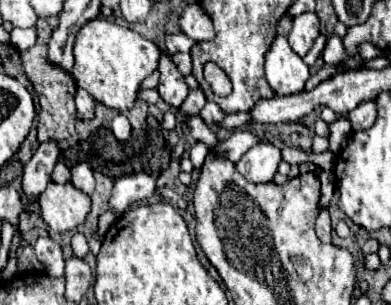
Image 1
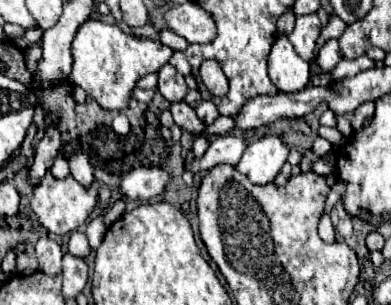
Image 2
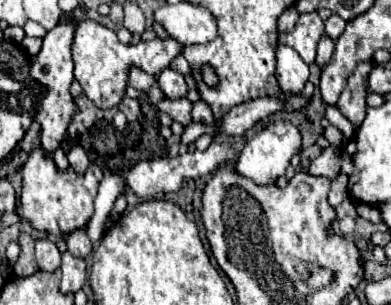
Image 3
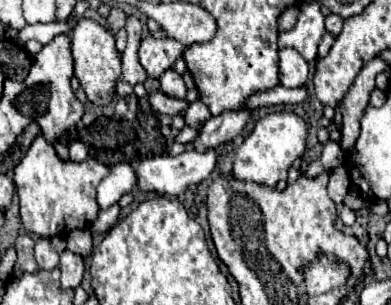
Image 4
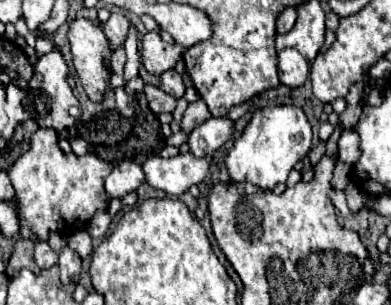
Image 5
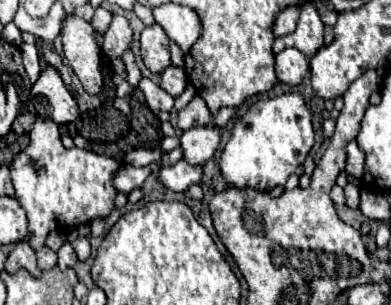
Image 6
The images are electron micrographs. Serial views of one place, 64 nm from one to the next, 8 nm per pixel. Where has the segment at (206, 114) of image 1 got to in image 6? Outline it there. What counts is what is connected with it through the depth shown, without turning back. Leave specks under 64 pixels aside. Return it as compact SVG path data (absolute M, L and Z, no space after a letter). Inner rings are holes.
M194 96L192 102L178 112L178 128L190 130L194 126L206 126L212 122L212 114L206 106L206 102L200 96Z

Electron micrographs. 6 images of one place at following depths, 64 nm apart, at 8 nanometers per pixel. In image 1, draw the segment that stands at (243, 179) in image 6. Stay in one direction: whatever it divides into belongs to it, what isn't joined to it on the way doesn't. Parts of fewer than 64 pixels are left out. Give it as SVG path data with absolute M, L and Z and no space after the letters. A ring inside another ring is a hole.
M258 142L236 162L236 168L248 182L272 182L280 160L282 154L276 146L270 142Z

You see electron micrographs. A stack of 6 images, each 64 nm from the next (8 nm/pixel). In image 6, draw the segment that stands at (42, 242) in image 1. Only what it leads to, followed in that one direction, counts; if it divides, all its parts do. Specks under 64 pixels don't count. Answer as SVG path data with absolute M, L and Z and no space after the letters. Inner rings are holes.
M42 246L40 250L36 250L36 256L38 256L38 266L42 270L56 266L56 252L52 252L48 246Z

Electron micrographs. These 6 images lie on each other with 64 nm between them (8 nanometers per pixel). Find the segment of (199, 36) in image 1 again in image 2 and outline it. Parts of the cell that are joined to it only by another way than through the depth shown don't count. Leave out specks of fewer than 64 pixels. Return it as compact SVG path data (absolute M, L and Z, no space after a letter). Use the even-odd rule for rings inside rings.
M184 2L166 12L168 28L184 36L190 44L206 44L216 36L216 26L212 16L204 12L196 2Z

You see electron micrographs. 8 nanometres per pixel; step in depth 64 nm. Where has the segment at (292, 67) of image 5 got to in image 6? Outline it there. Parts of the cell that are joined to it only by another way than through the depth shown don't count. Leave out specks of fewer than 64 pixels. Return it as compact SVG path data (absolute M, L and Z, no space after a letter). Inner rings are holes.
M284 48L280 54L276 54L276 76L280 82L288 86L298 86L308 72L310 64L300 50Z

